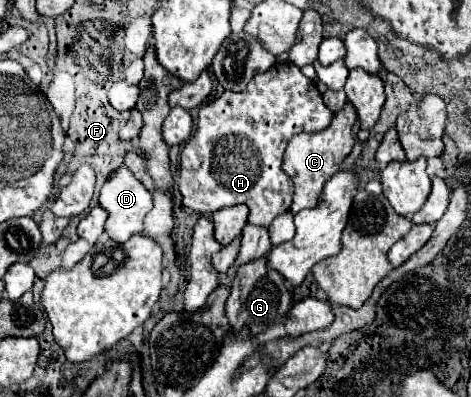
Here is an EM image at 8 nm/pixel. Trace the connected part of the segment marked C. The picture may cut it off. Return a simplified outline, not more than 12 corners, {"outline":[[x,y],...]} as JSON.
{"outline":[[351,102],[321,132],[289,140],[291,212],[317,206],[353,150]]}

